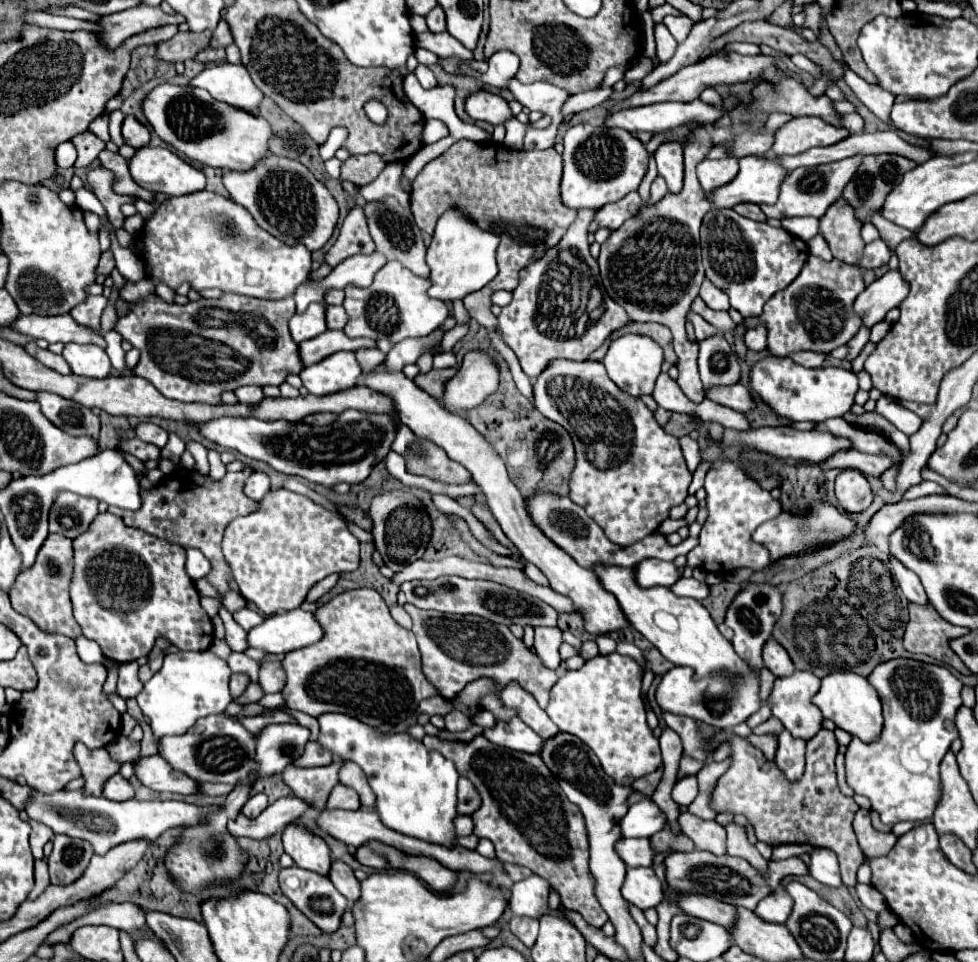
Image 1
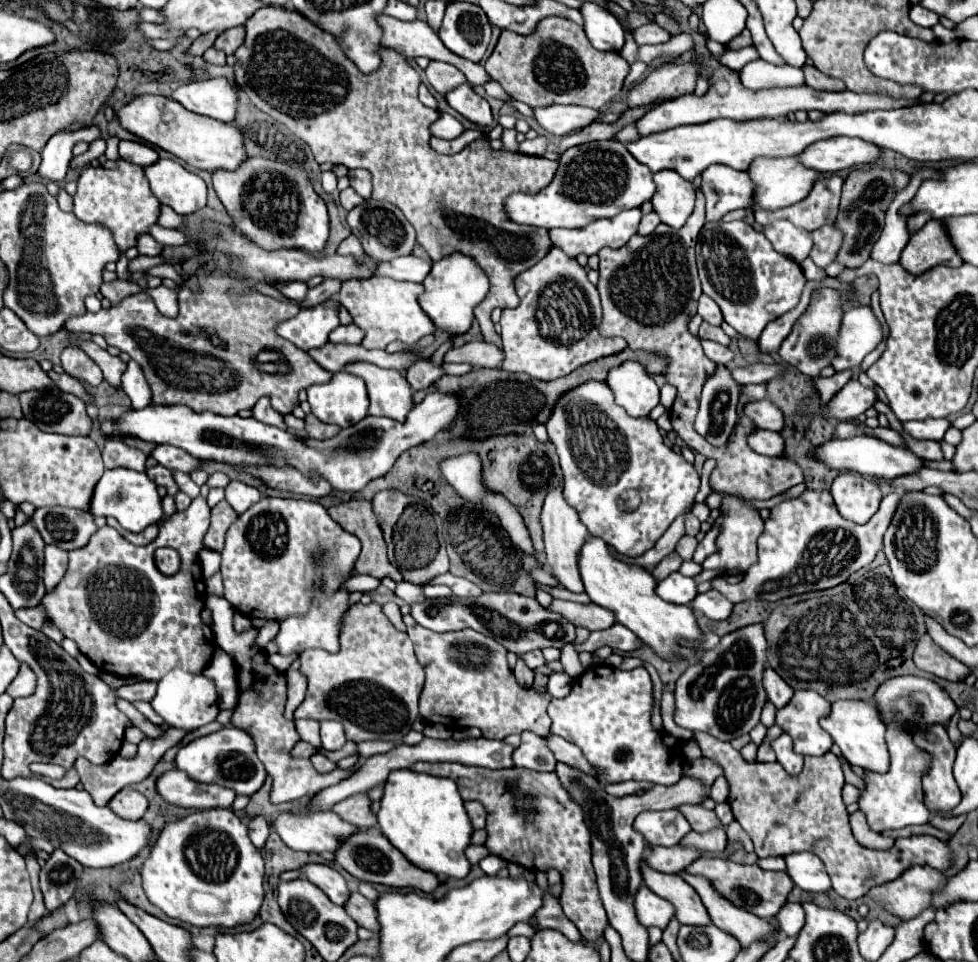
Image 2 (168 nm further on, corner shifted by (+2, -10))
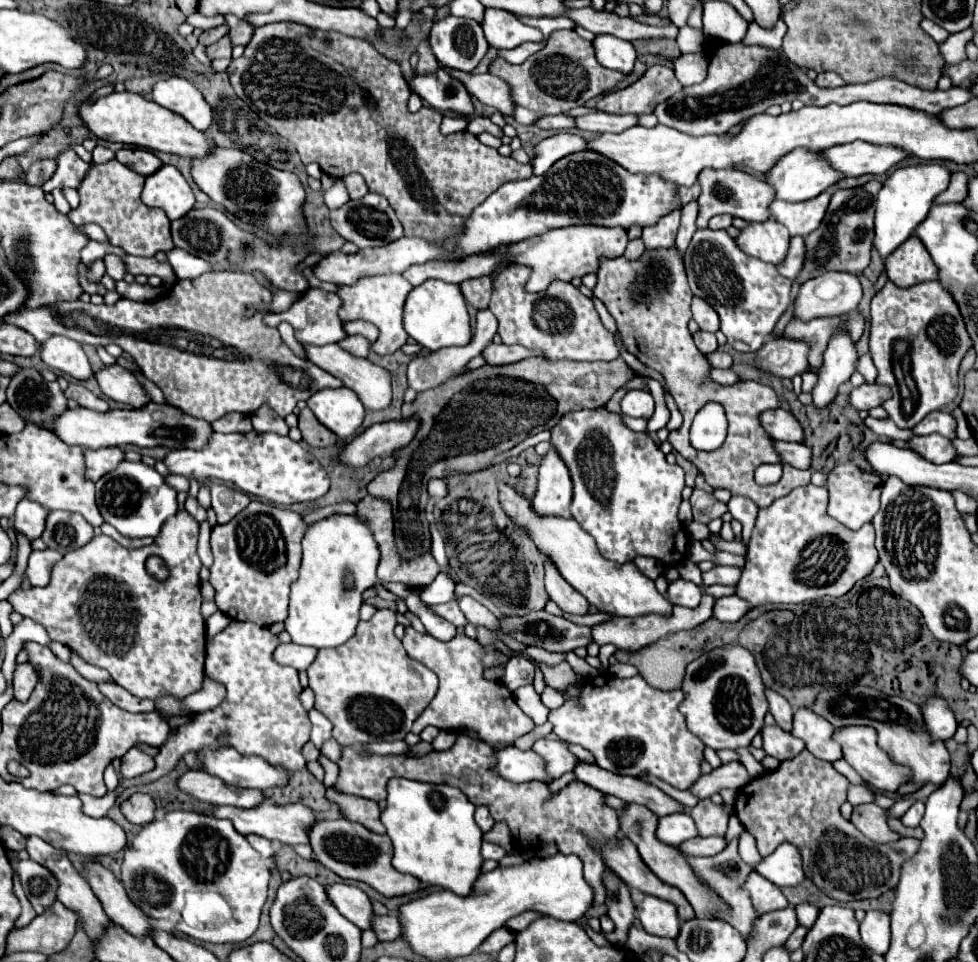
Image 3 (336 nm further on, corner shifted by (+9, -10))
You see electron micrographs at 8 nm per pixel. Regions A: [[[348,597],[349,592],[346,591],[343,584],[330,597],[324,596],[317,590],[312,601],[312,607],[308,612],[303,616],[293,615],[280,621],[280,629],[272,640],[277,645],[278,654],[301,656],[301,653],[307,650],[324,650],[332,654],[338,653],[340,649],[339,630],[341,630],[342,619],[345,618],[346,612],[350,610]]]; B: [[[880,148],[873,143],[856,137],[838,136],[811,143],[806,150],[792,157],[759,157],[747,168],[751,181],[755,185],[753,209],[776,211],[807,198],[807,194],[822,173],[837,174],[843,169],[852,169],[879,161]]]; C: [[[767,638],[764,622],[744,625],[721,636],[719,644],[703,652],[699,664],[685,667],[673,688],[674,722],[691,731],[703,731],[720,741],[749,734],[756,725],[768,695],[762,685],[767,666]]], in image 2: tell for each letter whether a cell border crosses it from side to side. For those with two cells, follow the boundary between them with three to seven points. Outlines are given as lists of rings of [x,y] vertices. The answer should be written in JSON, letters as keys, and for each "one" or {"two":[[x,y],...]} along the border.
{"A":"one","B":{"two":[[793,156],[805,166],[813,168],[820,173]]},"C":"one"}

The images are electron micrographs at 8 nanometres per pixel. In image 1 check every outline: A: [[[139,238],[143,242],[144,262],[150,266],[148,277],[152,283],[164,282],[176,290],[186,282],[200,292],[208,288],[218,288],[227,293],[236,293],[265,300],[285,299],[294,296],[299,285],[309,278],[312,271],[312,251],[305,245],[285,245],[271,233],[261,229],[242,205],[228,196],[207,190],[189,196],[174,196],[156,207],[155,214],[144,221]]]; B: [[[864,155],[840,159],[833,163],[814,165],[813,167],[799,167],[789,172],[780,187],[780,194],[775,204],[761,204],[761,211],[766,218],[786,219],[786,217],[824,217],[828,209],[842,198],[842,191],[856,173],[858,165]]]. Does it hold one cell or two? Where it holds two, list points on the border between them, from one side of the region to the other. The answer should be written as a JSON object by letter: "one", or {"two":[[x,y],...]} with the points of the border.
{"A":"one","B":"one"}

